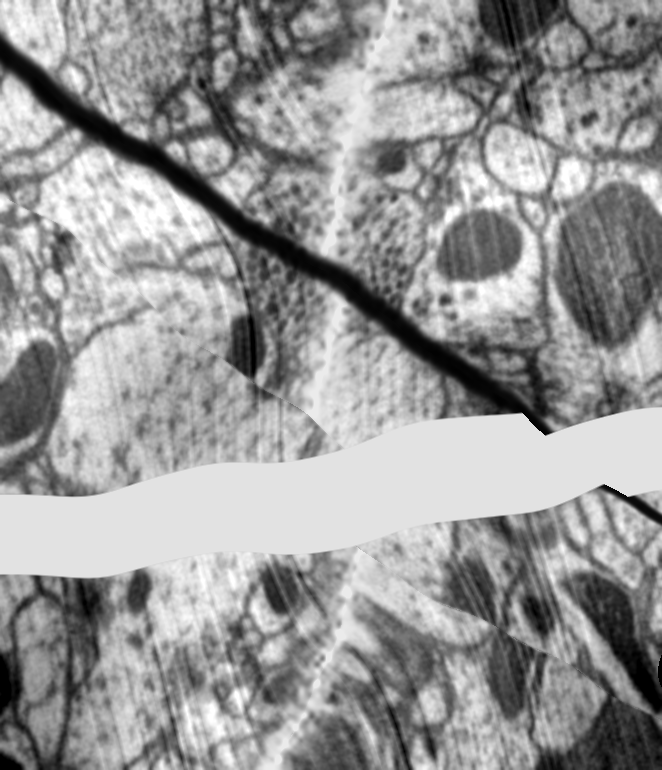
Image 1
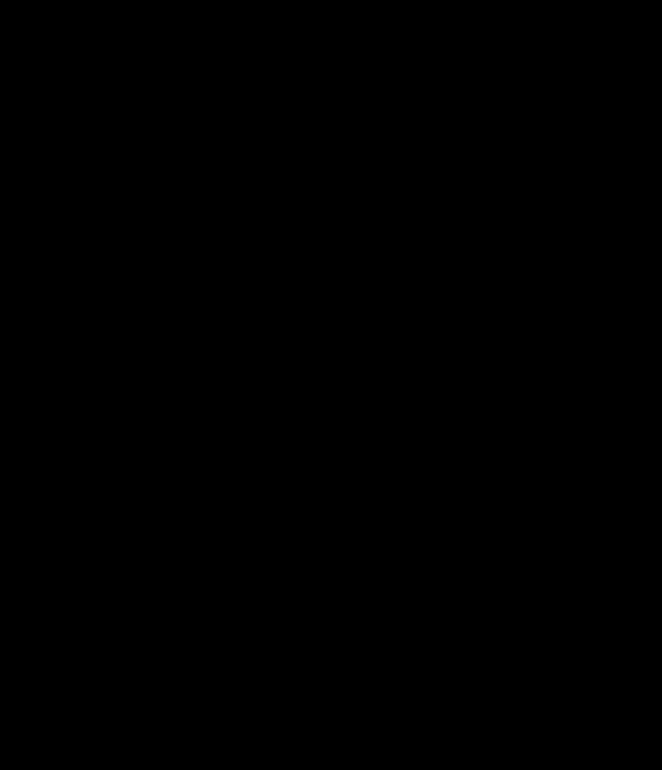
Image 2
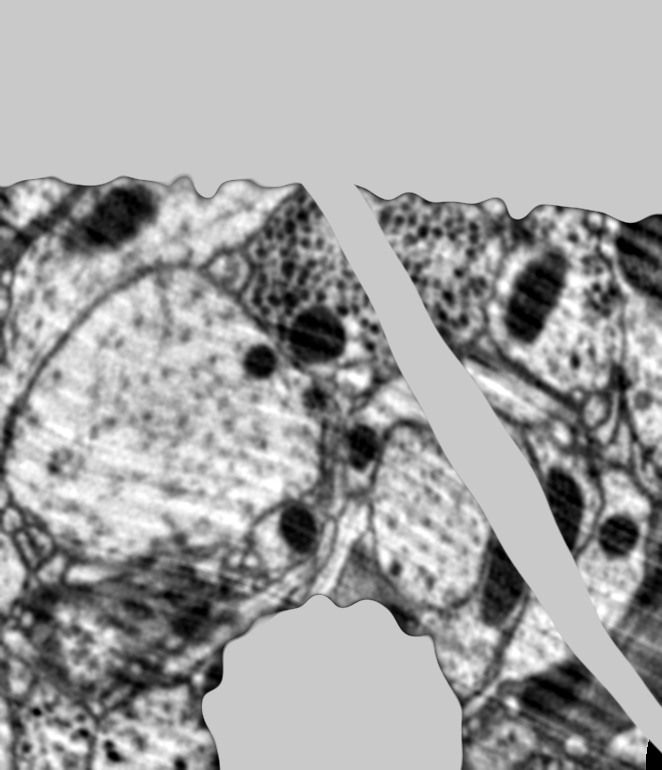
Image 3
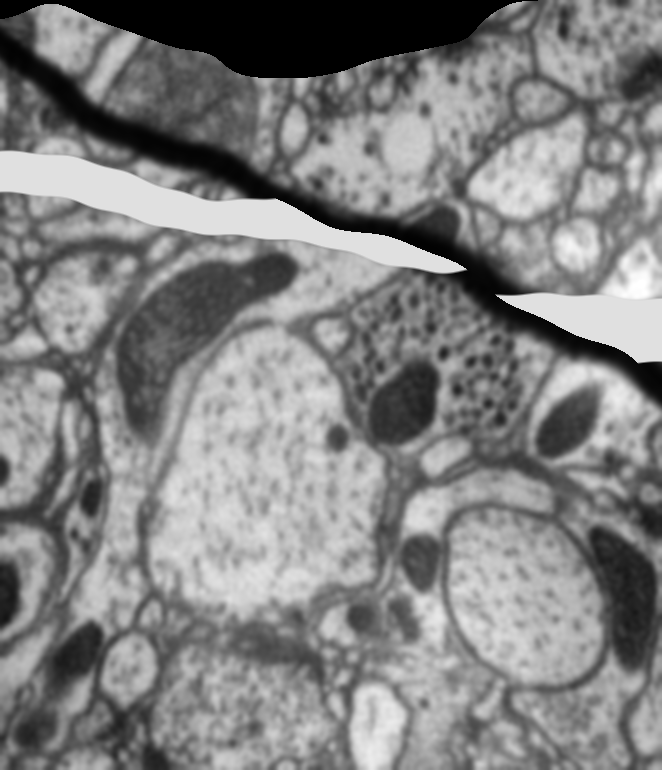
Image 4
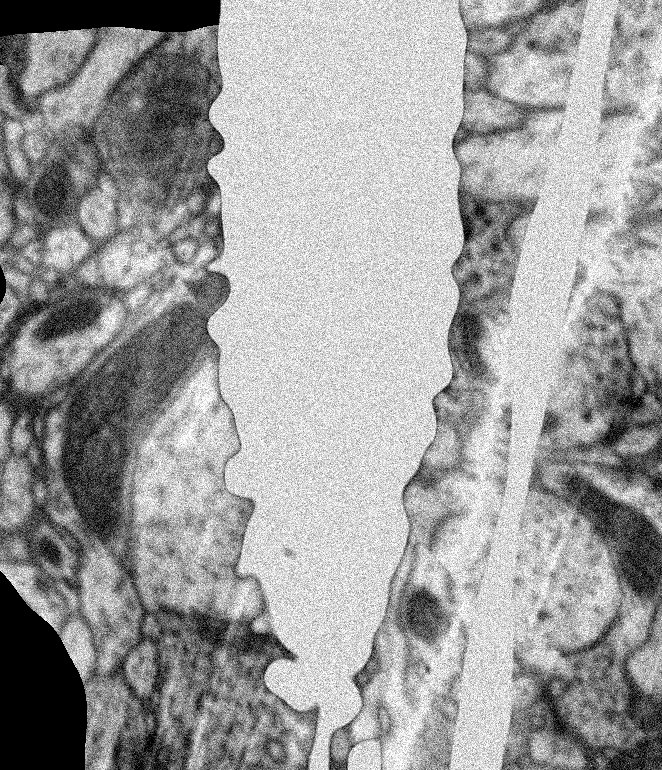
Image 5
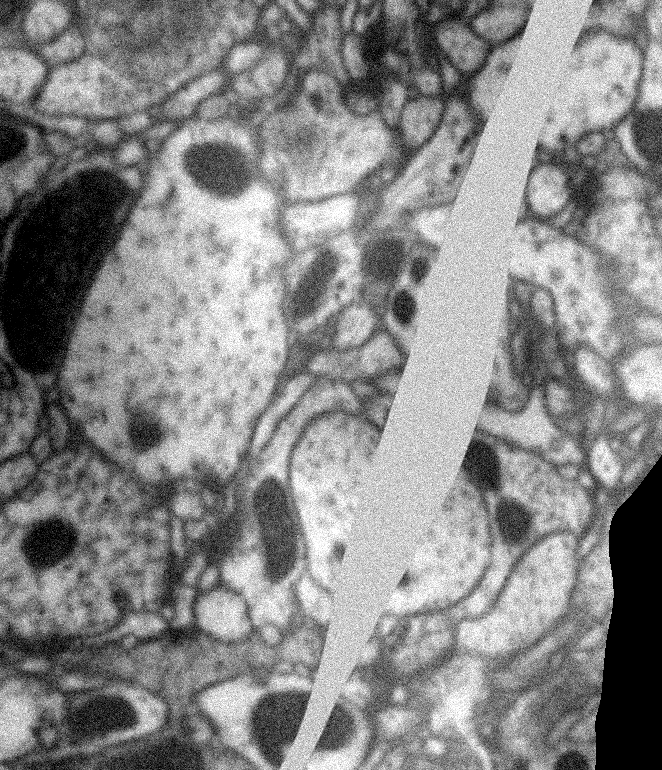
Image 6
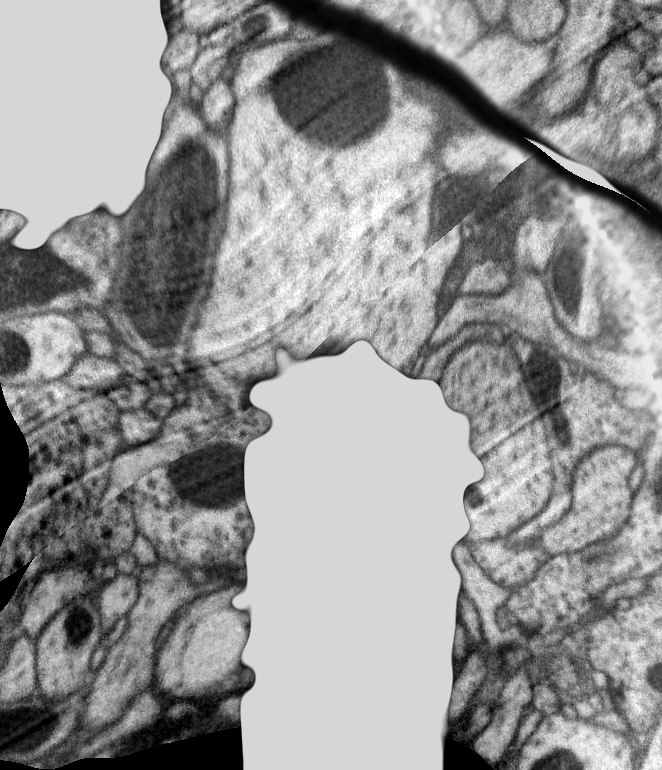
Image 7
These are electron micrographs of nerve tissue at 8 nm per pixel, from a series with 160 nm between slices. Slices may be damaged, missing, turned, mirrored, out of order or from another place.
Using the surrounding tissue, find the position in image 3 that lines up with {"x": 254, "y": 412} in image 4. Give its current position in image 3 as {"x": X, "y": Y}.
{"x": 169, "y": 331}

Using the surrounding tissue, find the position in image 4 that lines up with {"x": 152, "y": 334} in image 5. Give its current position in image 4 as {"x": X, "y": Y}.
{"x": 182, "y": 292}

